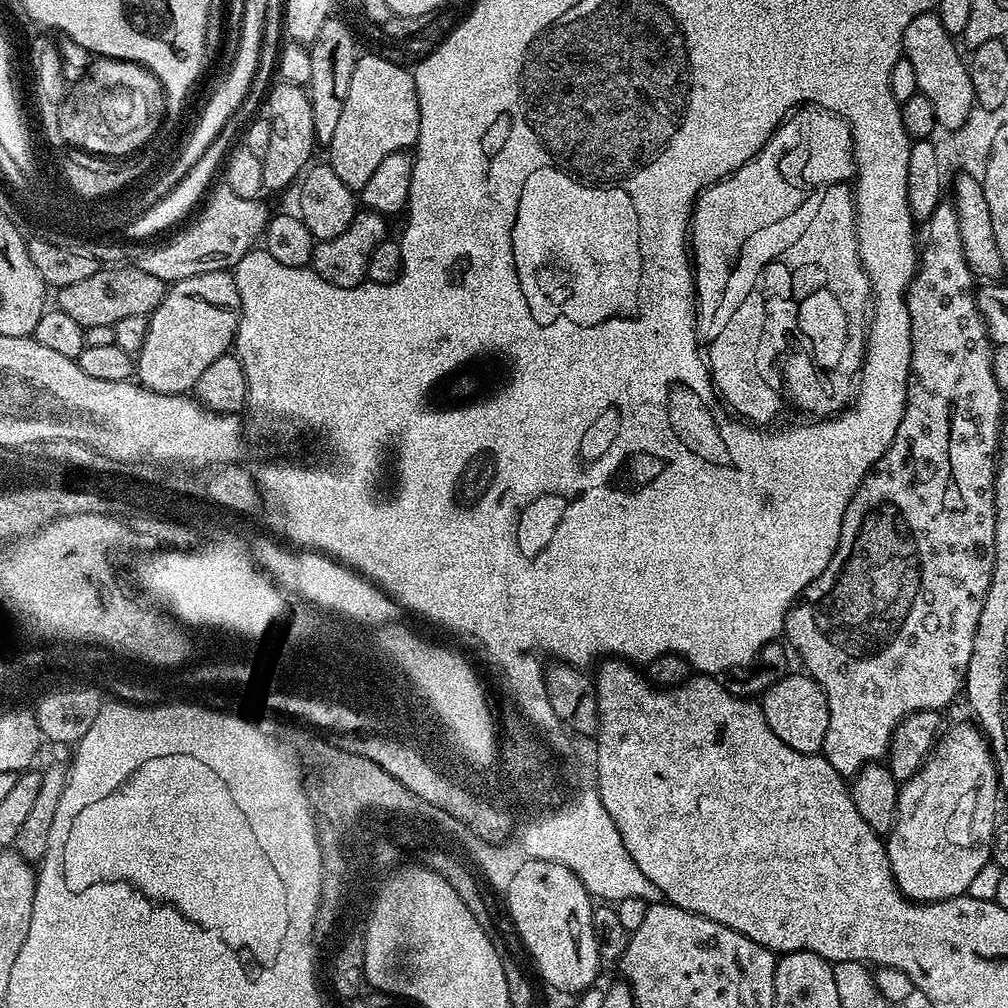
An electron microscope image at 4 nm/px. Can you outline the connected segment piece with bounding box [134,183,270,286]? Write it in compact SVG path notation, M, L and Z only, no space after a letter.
M221 183L219 187L211 189L210 195L202 204L204 213L189 228L181 227L173 240L142 253L134 260L135 267L146 270L146 274L154 274L154 278L163 280L168 286L186 278L194 278L194 274L235 269L246 253L257 247L264 229L268 226L270 211L263 204L263 199L241 198L226 183Z

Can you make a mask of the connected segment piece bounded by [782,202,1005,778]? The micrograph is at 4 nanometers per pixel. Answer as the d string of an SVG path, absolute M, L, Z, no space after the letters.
M941 202L934 210L934 214L930 214L926 228L928 241L925 244L923 241L916 274L908 284L906 294L906 306L910 310L912 353L906 410L902 414L902 422L898 424L894 442L890 442L886 454L882 454L880 461L869 470L864 481L858 486L854 498L850 498L850 506L846 506L846 514L842 518L842 534L838 538L838 546L826 570L822 570L822 574L818 574L818 578L814 578L814 582L810 582L810 586L804 588L800 599L793 604L787 618L784 619L782 636L787 647L800 655L800 660L804 663L803 671L816 680L826 694L830 722L826 726L822 754L828 759L830 766L834 766L834 770L838 770L838 774L845 778L857 776L868 764L883 761L888 755L894 730L907 716L915 712L944 710L959 692L961 695L965 691L964 680L968 677L970 654L974 650L974 636L978 630L978 622L982 618L986 594L992 581L996 529L996 465L1002 427L1000 407L1004 404L1005 393L994 378L992 369L994 345L988 336L988 327L984 325L984 317L976 305L974 277L962 254L962 234L958 234L955 203Z

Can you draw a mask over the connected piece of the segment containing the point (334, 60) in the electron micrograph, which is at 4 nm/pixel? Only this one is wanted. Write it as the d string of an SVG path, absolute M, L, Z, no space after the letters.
M329 18L322 26L319 37L309 47L312 60L312 75L306 85L310 98L310 111L314 113L314 134L317 145L327 146L334 138L334 130L342 115L342 105L346 103L346 93L350 91L350 77L358 59L352 51L352 38L342 21Z

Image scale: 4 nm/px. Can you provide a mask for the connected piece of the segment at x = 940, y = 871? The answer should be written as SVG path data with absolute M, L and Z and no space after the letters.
M956 724L949 732L947 729L921 768L900 784L896 821L886 837L886 847L892 876L907 900L931 902L963 896L974 878L978 878L978 870L993 859L1000 778L996 775L996 759L992 757L988 739L979 727L969 724Z

